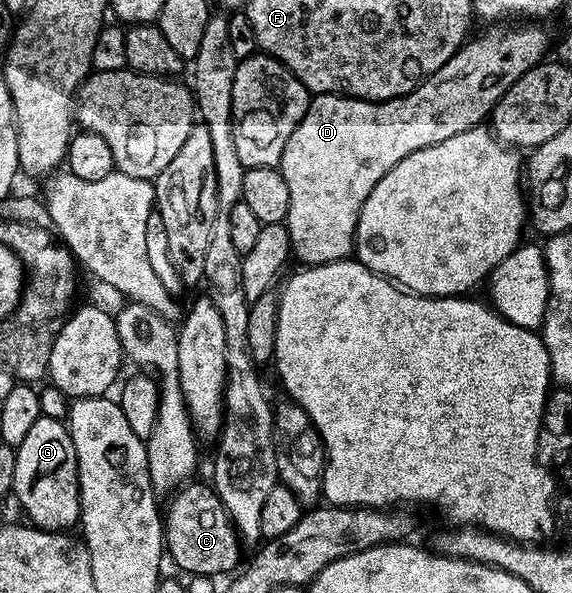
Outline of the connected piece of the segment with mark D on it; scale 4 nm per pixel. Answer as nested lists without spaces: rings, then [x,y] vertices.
[[[524,22],[521,25],[521,28],[512,28],[516,26],[492,26],[484,30],[488,32],[482,33],[477,40],[475,38],[469,39],[452,55],[450,62],[446,62],[430,78],[423,80],[414,91],[405,96],[399,96],[393,100],[375,101],[357,100],[339,94],[316,94],[309,99],[306,114],[300,125],[294,130],[294,134],[290,134],[290,138],[286,142],[286,150],[282,150],[282,158],[278,165],[280,173],[286,178],[286,187],[290,189],[290,210],[286,223],[292,243],[292,256],[295,259],[300,259],[299,263],[301,265],[329,264],[330,262],[349,259],[356,246],[356,227],[358,226],[358,214],[362,210],[362,202],[366,202],[366,198],[370,198],[370,190],[374,190],[374,186],[378,186],[378,182],[382,182],[382,174],[394,170],[394,166],[398,166],[398,162],[402,162],[402,158],[406,158],[414,150],[422,150],[426,146],[446,142],[446,138],[454,138],[454,134],[462,134],[462,130],[477,127],[483,121],[480,119],[483,116],[485,119],[491,113],[492,107],[502,98],[502,94],[506,94],[506,90],[510,90],[510,86],[514,82],[518,82],[518,78],[522,78],[522,74],[526,74],[526,70],[530,70],[534,65],[545,59],[544,51],[548,48],[547,30],[539,28],[541,25],[536,22]]]

